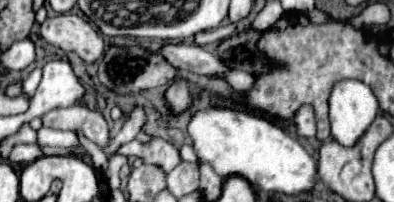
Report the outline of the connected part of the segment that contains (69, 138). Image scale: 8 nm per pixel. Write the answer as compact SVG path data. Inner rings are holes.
M40 128L38 130L38 146L76 146L78 138L74 132L64 130L52 130L52 128Z

